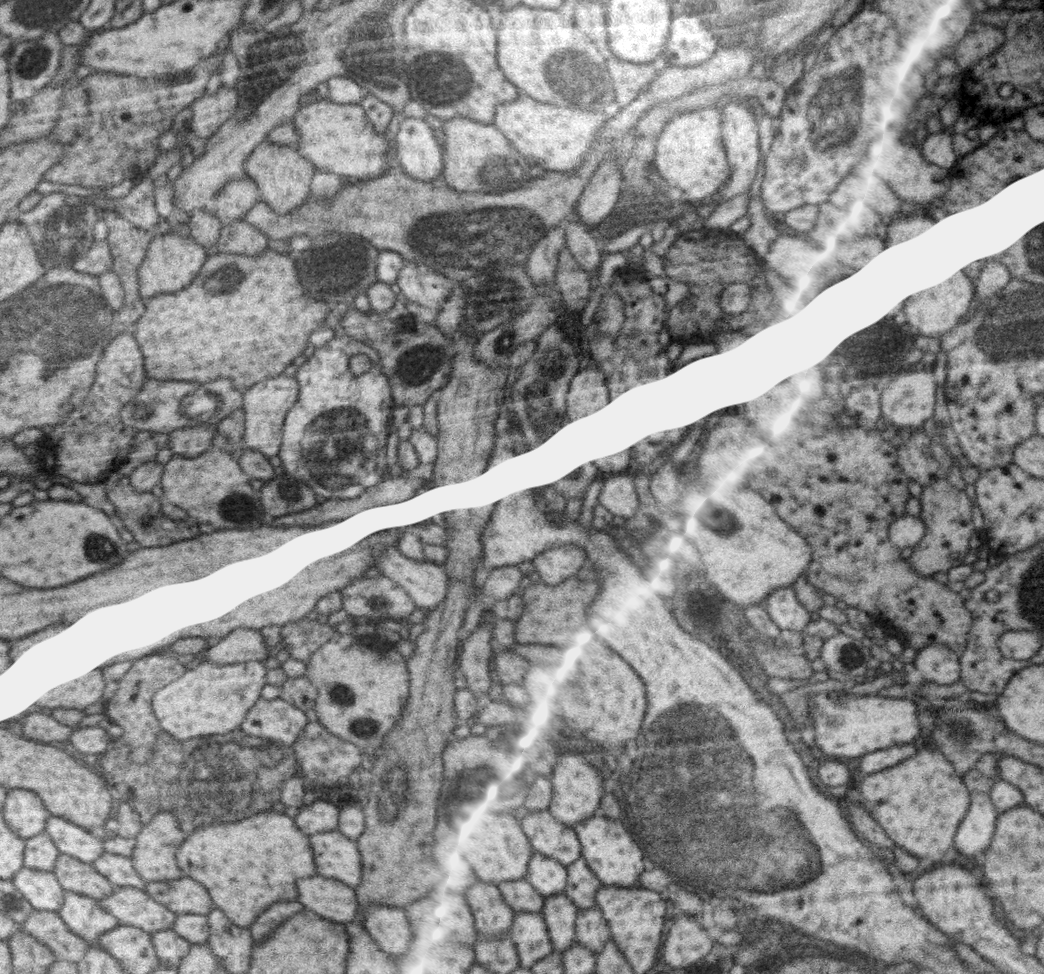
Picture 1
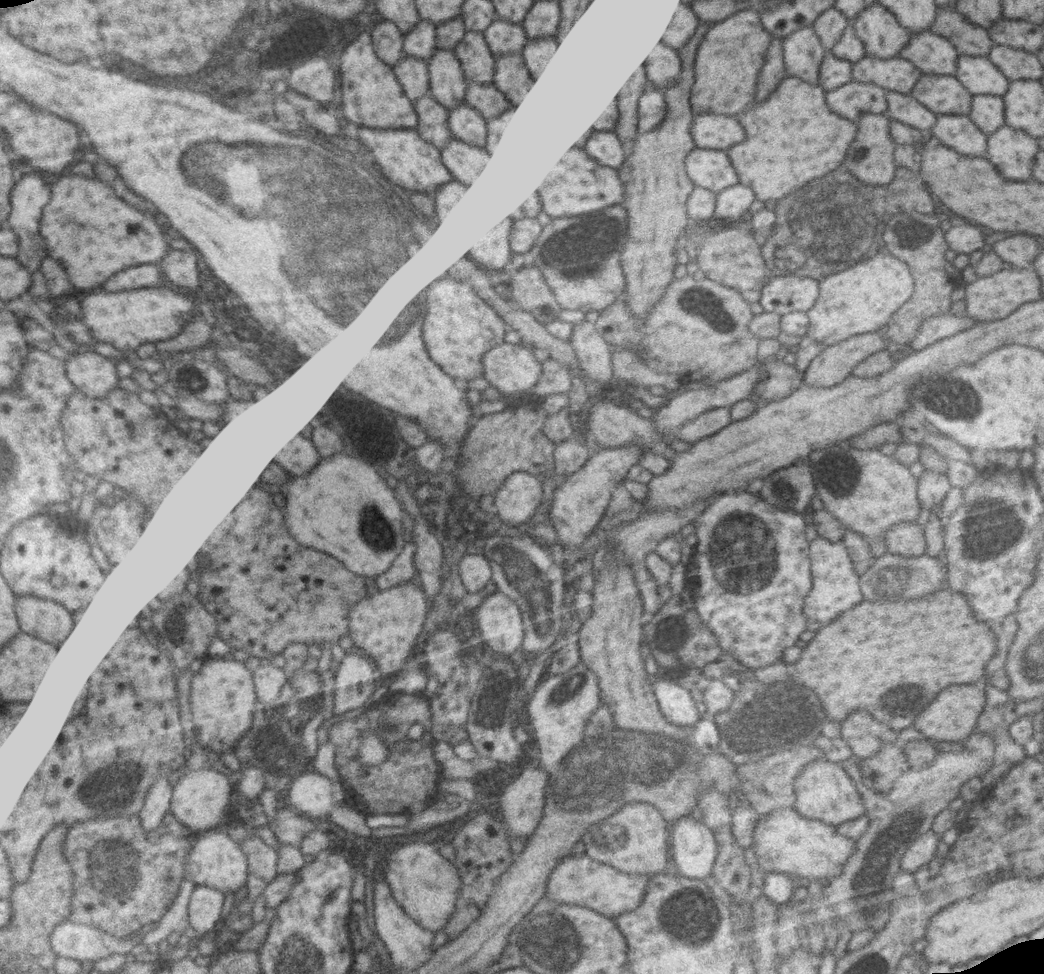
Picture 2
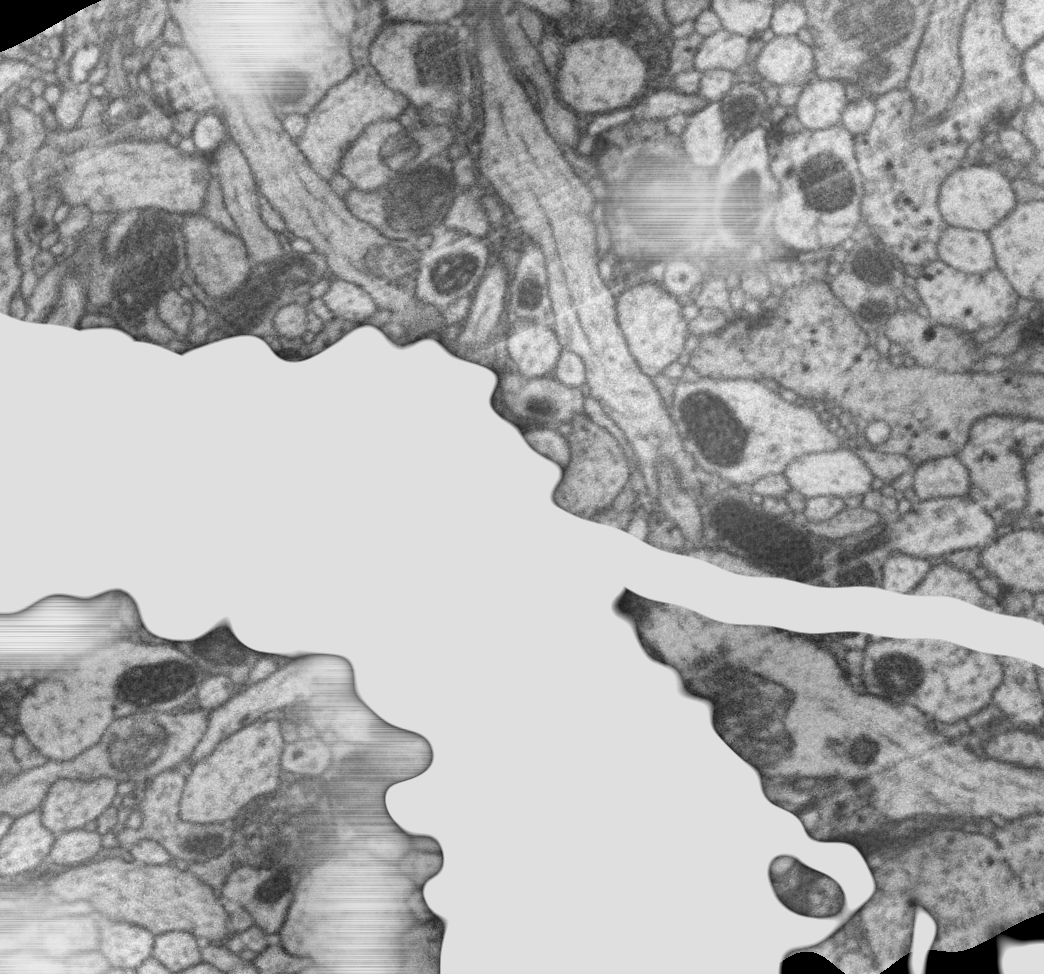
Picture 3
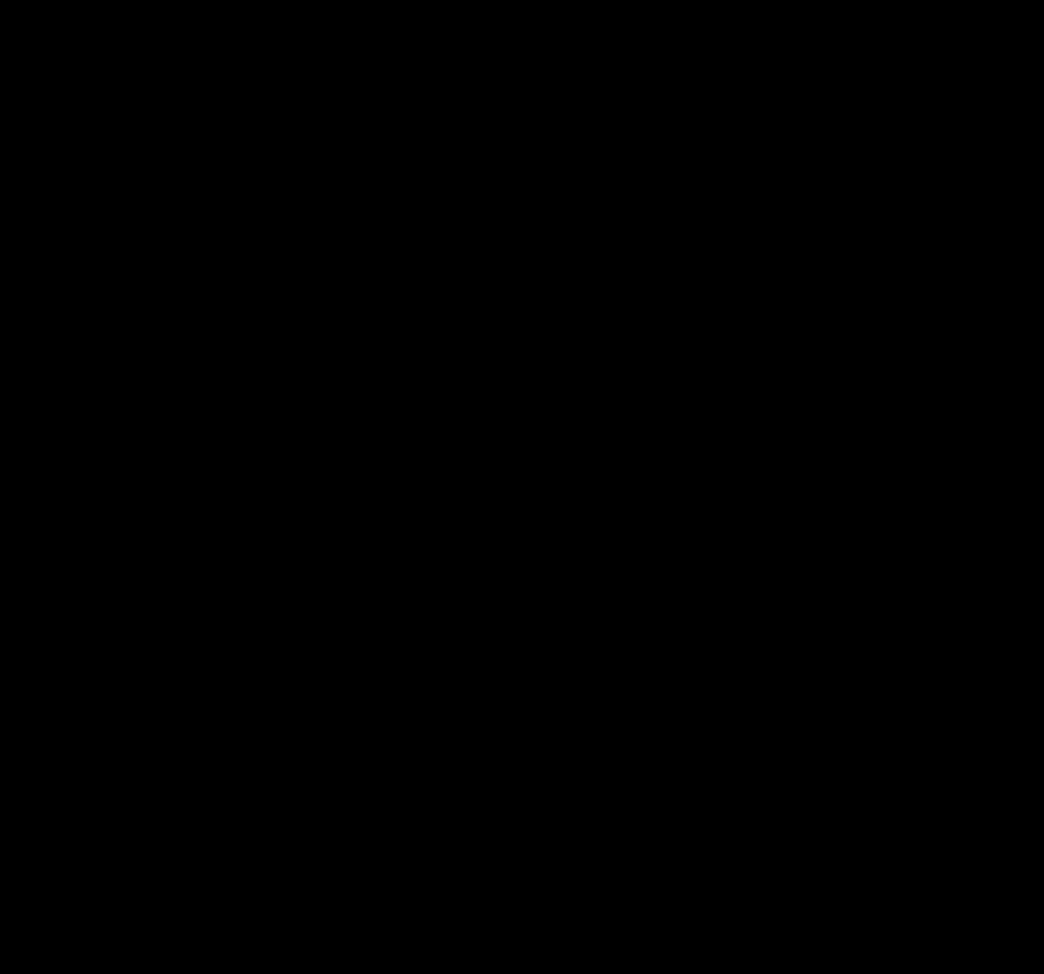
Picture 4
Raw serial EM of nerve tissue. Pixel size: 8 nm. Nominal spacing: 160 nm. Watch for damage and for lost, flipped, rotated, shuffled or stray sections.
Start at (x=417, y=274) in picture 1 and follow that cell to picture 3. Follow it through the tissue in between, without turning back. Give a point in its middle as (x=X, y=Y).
(x=347, y=300)

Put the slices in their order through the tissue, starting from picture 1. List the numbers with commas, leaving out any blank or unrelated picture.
1, 2, 3

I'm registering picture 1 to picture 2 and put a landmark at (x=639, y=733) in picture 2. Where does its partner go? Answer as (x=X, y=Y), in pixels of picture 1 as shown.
(x=461, y=269)

